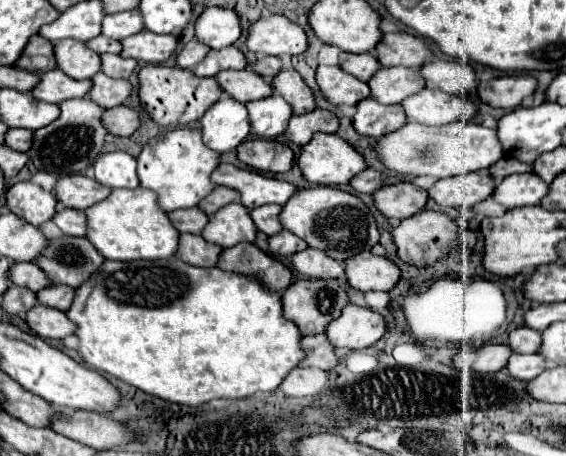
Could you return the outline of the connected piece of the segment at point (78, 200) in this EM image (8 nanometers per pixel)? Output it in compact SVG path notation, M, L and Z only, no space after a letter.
M62 175L56 181L54 195L62 207L72 209L88 209L94 203L106 199L110 195L110 187L98 183L96 179L90 179L86 175Z

